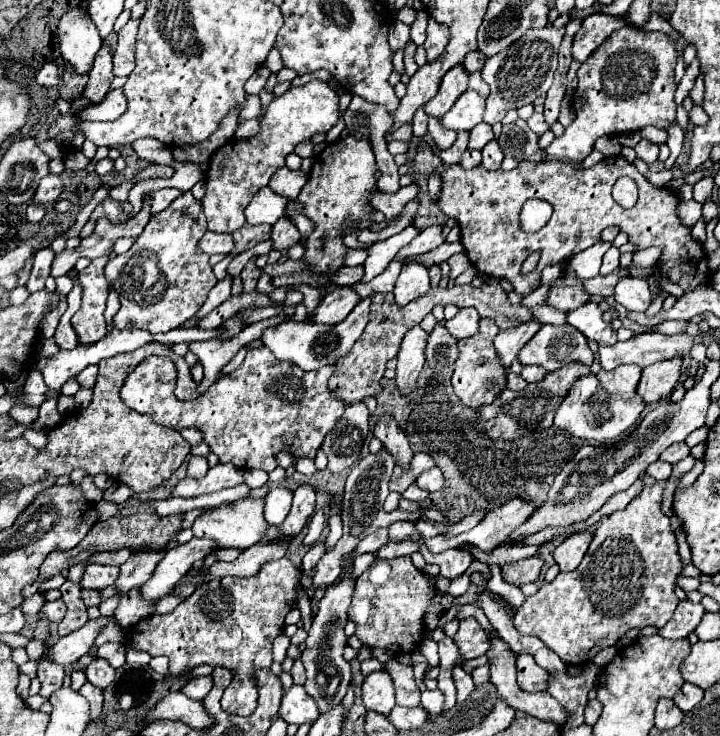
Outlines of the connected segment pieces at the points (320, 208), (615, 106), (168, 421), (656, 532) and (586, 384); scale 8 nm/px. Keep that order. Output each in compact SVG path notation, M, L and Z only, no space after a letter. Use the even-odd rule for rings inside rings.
M346 136L344 140L336 140L328 144L316 158L310 170L310 178L296 198L306 206L306 216L314 222L314 234L308 238L304 260L312 264L312 272L326 274L338 270L344 262L346 246L340 240L340 232L350 230L350 220L362 220L360 228L368 228L368 214L372 208L368 206L368 192L376 188L376 160L366 138L356 140L354 136Z
M624 26L614 32L580 66L578 88L572 102L576 118L560 138L554 138L546 152L558 160L582 162L602 136L638 132L650 124L664 128L666 122L676 120L676 62L676 46L664 32L646 32L634 26Z
M264 346L250 348L246 360L234 372L220 376L196 400L184 402L174 396L176 372L172 372L172 360L166 356L150 356L128 374L120 396L128 408L148 414L162 426L202 430L204 442L220 462L232 462L242 470L260 468L272 472L278 466L274 454L286 444L296 458L314 458L324 436L340 420L346 406L328 392L326 382L332 372L334 366L306 372L296 364L274 358Z
M660 480L652 488L644 488L622 512L614 512L600 520L582 564L574 572L560 572L552 582L544 582L534 596L528 596L514 616L516 630L520 634L538 636L564 664L580 666L592 660L600 650L616 644L630 628L662 628L680 602L676 586L684 568L670 518L660 510L666 484L668 480Z
M618 366L616 370L600 370L598 374L582 376L558 406L554 426L582 440L592 440L598 444L614 442L638 420L644 410L642 400L636 396L640 372L642 370L634 366Z

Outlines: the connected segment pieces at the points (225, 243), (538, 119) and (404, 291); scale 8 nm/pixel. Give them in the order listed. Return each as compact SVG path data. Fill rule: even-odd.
M206 232L200 242L198 250L204 254L228 254L234 250L234 238L232 234L218 234L218 232Z
M534 112L530 118L528 118L528 126L538 134L538 136L542 136L550 126L548 126L548 122L544 120L544 114L538 114L538 112Z
M406 264L396 280L396 286L394 286L394 296L396 296L396 302L400 306L424 296L426 292L430 290L430 274L428 274L428 268L420 266L420 264Z

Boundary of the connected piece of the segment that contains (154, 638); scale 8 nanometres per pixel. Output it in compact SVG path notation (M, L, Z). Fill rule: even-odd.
M283 557L276 562L268 562L260 568L256 576L250 578L236 578L236 576L224 576L214 578L206 584L200 584L192 596L188 596L184 602L176 606L170 614L152 614L138 624L134 624L128 630L128 640L150 656L168 656L170 660L170 674L182 676L186 670L200 666L200 664L216 664L230 672L234 672L234 678L230 686L226 688L222 696L222 708L230 714L248 716L256 708L258 700L258 684L254 678L254 672L258 668L270 668L272 666L272 640L282 634L284 630L284 618L286 614L296 608L300 592L300 570Z

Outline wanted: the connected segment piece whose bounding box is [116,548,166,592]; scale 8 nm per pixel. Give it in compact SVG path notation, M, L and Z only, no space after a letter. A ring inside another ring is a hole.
M166 548L158 552L138 552L138 556L130 556L130 560L120 566L120 576L116 580L118 592L128 592L136 586L142 586L150 578L150 572L154 572L154 564L162 560L164 552Z

